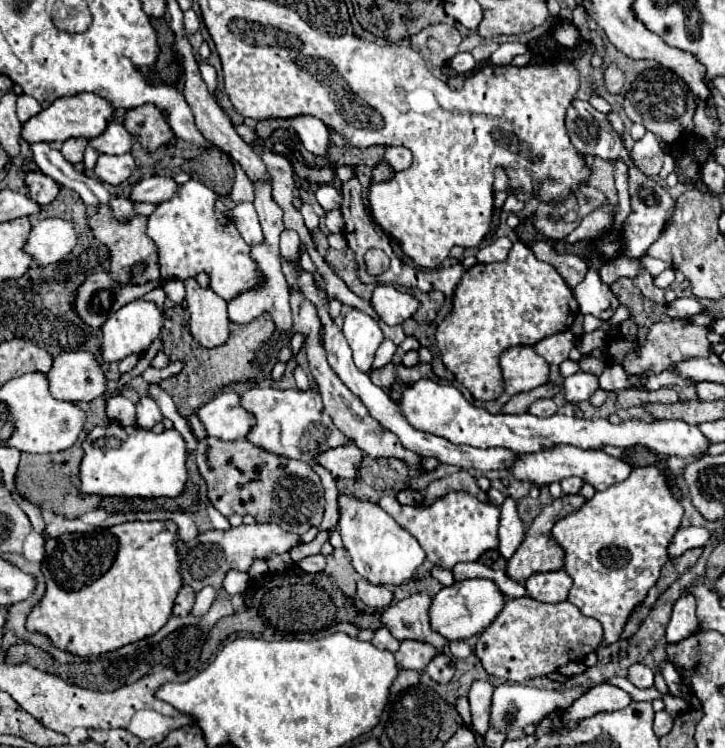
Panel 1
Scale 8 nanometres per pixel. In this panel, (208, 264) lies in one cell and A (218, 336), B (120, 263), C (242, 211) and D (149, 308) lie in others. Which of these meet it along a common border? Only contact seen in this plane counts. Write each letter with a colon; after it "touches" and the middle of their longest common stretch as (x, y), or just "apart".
A: touches (218, 294)
B: touches (156, 246)
C: touches (240, 235)
D: apart

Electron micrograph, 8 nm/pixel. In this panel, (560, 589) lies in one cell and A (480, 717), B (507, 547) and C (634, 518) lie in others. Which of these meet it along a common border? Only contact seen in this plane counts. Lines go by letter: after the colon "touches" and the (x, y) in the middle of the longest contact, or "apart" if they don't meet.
A: apart
B: apart
C: touches (571, 579)

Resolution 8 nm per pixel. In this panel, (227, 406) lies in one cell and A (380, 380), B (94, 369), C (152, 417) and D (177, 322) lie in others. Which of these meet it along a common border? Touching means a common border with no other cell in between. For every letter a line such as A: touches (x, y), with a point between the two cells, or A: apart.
A: apart
B: apart
C: apart
D: touches (210, 399)

